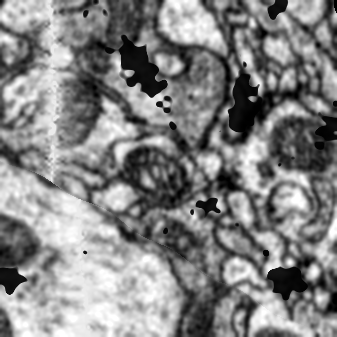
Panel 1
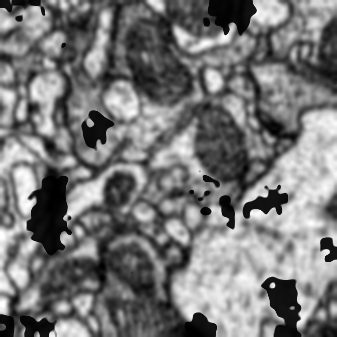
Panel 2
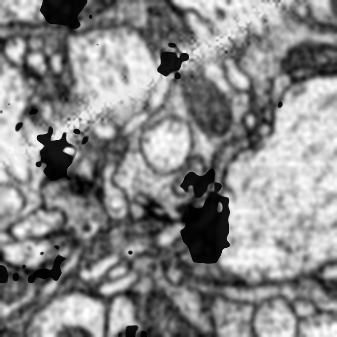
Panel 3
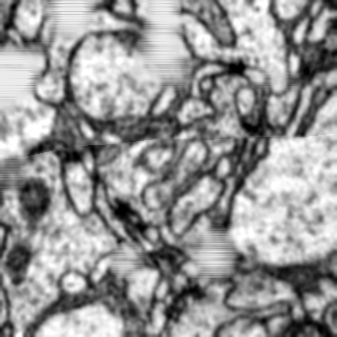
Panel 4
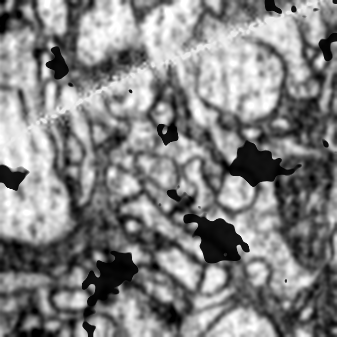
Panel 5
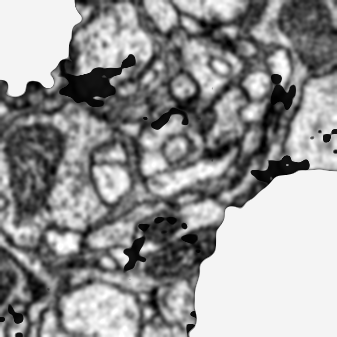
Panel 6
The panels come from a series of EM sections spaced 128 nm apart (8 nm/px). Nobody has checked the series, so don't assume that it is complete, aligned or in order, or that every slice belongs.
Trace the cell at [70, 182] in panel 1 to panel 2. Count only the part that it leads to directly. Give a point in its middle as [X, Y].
[193, 215]

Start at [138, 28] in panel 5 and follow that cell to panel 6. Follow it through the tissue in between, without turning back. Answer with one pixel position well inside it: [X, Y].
[211, 1]

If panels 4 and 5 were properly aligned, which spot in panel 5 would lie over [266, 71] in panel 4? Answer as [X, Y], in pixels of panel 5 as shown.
[81, 74]

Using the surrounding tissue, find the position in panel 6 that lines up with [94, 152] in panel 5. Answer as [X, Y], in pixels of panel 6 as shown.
[249, 128]

